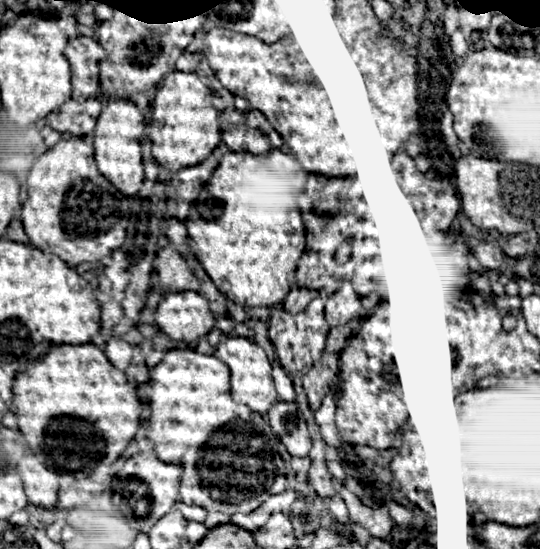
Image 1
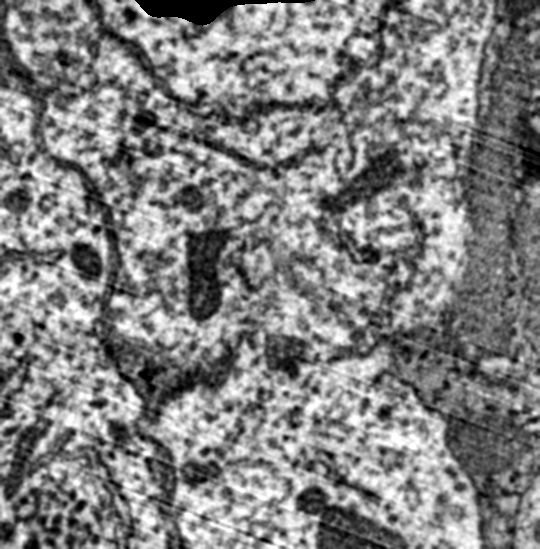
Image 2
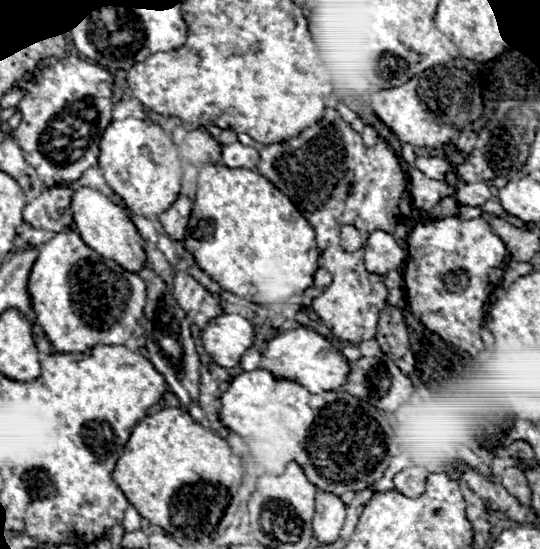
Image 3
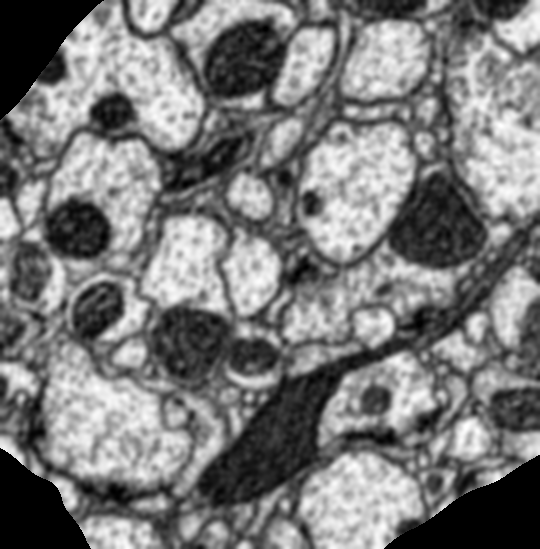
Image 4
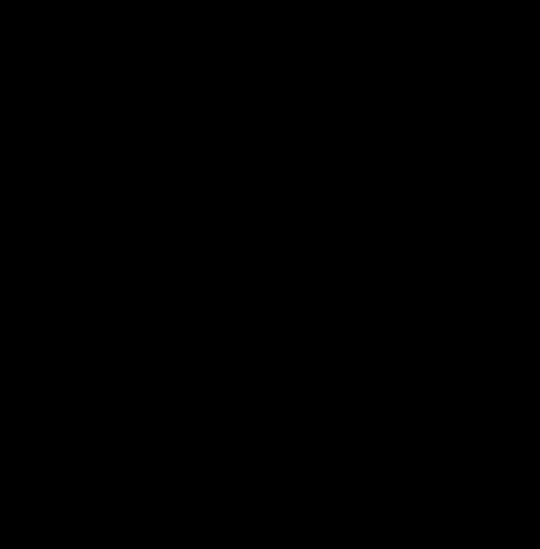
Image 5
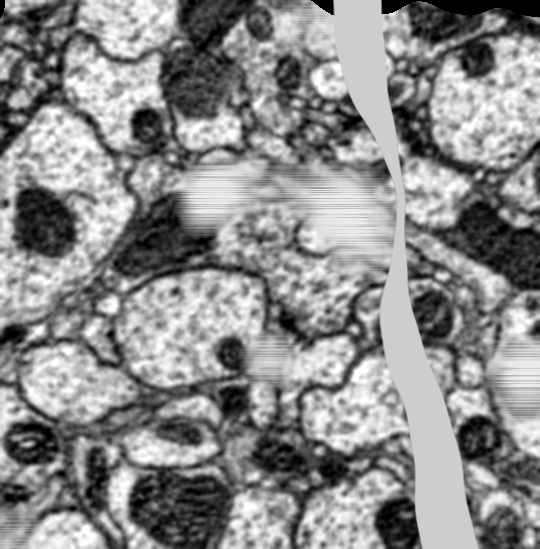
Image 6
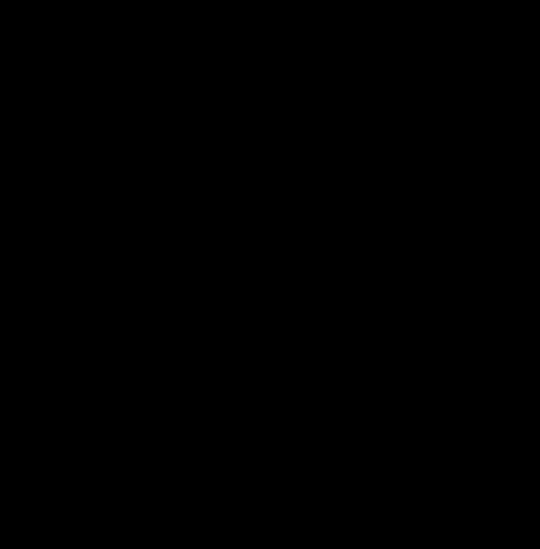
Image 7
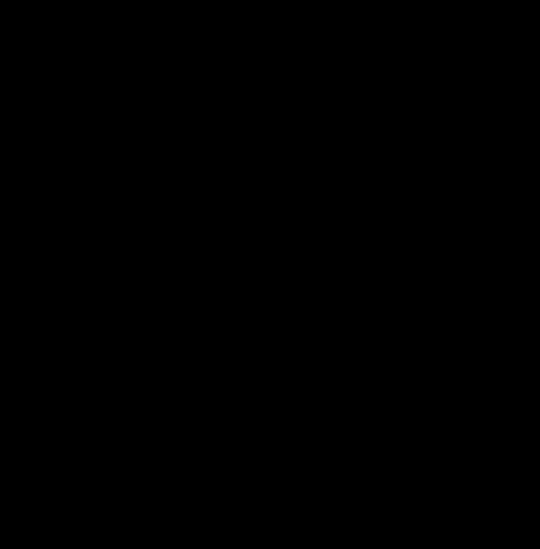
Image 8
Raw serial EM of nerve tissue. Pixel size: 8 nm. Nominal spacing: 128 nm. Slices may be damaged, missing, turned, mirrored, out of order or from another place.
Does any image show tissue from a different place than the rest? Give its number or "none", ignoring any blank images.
2

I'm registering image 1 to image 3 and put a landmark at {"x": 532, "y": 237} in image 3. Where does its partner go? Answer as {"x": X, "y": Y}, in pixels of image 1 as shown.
{"x": 528, "y": 357}

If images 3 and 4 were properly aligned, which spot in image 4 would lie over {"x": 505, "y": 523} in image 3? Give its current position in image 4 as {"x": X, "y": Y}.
{"x": 161, "y": 525}

